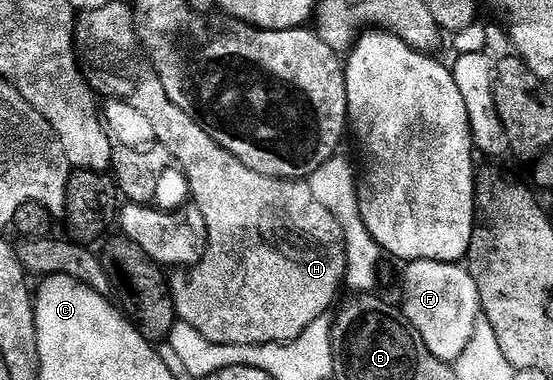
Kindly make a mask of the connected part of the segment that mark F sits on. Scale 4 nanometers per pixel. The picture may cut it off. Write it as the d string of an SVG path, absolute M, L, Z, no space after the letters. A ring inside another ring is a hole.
M433 260L411 261L405 268L402 284L402 314L422 338L436 358L455 363L473 336L474 322L479 316L477 283L461 265Z

